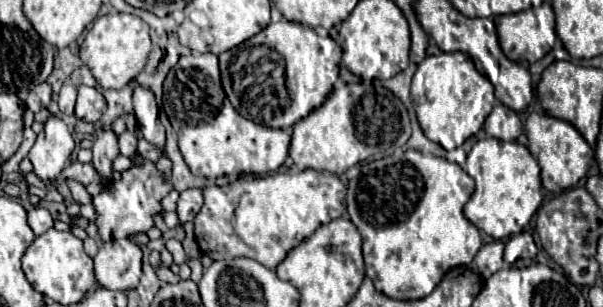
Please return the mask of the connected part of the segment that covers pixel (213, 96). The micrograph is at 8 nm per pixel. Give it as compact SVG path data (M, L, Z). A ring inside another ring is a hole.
M213 53L187 57L167 73L163 109L179 135L179 149L193 175L207 179L239 173L267 175L277 171L287 159L290 132L251 123L233 109L221 87L219 61Z

